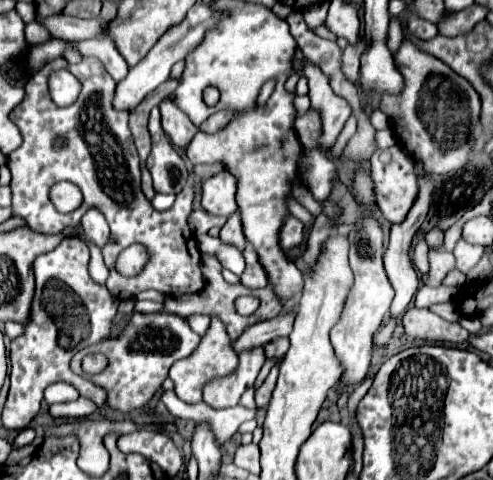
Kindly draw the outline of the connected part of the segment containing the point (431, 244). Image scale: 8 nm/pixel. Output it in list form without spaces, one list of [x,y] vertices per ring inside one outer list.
[[[434,228],[434,230],[430,230],[430,232],[424,236],[424,240],[426,240],[428,248],[440,248],[440,246],[444,244],[444,232],[438,230],[438,228]]]

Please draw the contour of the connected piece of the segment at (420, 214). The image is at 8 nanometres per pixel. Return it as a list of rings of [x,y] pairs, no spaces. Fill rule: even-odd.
[[[420,178],[420,194],[418,194],[418,200],[414,202],[414,206],[410,208],[406,220],[402,224],[396,224],[392,226],[392,232],[390,232],[390,242],[388,242],[388,248],[384,252],[384,268],[386,268],[386,274],[388,274],[388,280],[394,288],[394,300],[390,304],[390,318],[398,318],[400,314],[404,314],[408,302],[412,300],[412,296],[416,294],[418,290],[418,274],[410,262],[410,244],[412,244],[412,238],[414,234],[418,232],[420,224],[424,222],[426,214],[428,214],[428,208],[430,208],[430,192],[434,190],[434,182],[430,178]]]

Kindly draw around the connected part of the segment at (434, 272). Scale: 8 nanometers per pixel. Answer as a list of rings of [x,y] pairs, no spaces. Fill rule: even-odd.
[[[430,250],[428,260],[430,260],[430,272],[428,272],[428,280],[424,284],[426,286],[440,286],[444,276],[454,268],[454,254]]]

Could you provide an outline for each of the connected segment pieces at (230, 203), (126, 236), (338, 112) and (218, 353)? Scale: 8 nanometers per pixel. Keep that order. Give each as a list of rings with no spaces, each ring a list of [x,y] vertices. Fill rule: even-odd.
[[[220,172],[204,182],[202,208],[214,216],[230,216],[238,210],[236,180],[228,172]]]
[[[62,56],[54,58],[40,72],[36,72],[28,80],[28,84],[24,86],[24,90],[26,90],[24,100],[10,112],[10,120],[18,126],[20,134],[22,134],[22,146],[8,154],[8,168],[10,168],[10,174],[12,174],[12,180],[10,180],[12,216],[22,218],[28,224],[28,228],[32,228],[36,232],[58,234],[68,226],[72,226],[72,228],[78,226],[84,212],[94,206],[106,216],[106,220],[110,224],[110,232],[112,232],[110,234],[112,242],[108,242],[102,248],[102,256],[104,256],[104,262],[106,262],[106,266],[110,270],[110,276],[106,280],[106,288],[110,290],[110,294],[116,300],[130,300],[142,290],[158,290],[158,292],[162,292],[166,296],[170,296],[170,294],[172,296],[174,294],[194,294],[194,292],[202,290],[202,286],[204,286],[204,278],[202,278],[202,272],[200,272],[198,244],[190,236],[192,230],[188,228],[188,214],[192,212],[194,184],[198,182],[198,178],[194,174],[190,174],[186,188],[176,196],[176,202],[174,202],[174,206],[170,210],[158,212],[158,210],[152,208],[150,200],[140,190],[140,164],[138,164],[138,152],[136,152],[136,146],[132,142],[130,128],[128,128],[128,112],[118,112],[118,110],[112,108],[114,86],[116,86],[116,82],[104,70],[102,62],[98,58],[92,58],[92,56],[84,56],[78,64],[68,64]],[[60,68],[70,70],[82,82],[82,92],[80,92],[78,102],[74,102],[68,108],[60,108],[54,102],[50,102],[50,98],[48,98],[48,76],[54,70],[60,70]],[[62,180],[76,184],[80,188],[80,192],[82,192],[80,208],[76,208],[74,212],[68,212],[68,214],[58,212],[54,208],[54,204],[50,202],[50,188],[56,182],[62,182]],[[136,242],[140,242],[140,244],[144,244],[148,248],[150,262],[138,276],[132,276],[132,278],[120,276],[114,270],[114,262],[116,262],[118,254],[126,246],[136,244]]]
[[[306,60],[300,76],[308,78],[311,108],[318,110],[321,116],[320,150],[328,150],[334,146],[340,130],[352,114],[352,108],[346,99],[332,92],[329,78],[312,62]]]
[[[210,316],[210,330],[206,330],[206,334],[202,336],[200,344],[198,344],[198,350],[194,350],[194,354],[190,354],[190,358],[184,358],[184,360],[178,360],[172,368],[170,368],[170,378],[172,382],[176,384],[174,392],[180,400],[188,402],[188,404],[194,404],[194,402],[200,402],[202,400],[202,388],[208,380],[216,378],[216,376],[226,376],[230,374],[232,370],[236,370],[238,366],[238,358],[234,356],[236,352],[232,350],[232,344],[230,344],[230,338],[226,334],[226,328],[224,324],[220,322],[220,318],[214,318]]]

